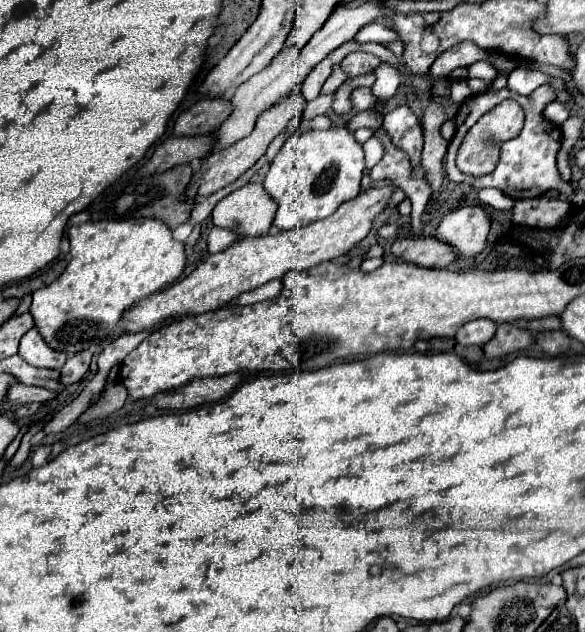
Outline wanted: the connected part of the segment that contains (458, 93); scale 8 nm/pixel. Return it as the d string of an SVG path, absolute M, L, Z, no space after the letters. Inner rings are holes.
M449 81L449 83L451 83L451 99L453 99L455 103L463 103L463 101L471 95L471 89L469 89L467 81L461 81L461 83Z

